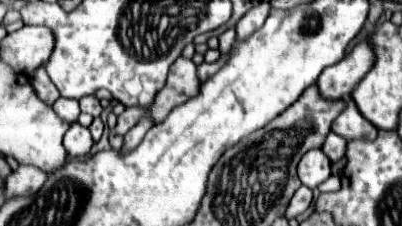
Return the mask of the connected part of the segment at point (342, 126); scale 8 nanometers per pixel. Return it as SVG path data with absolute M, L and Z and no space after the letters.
M346 101L344 111L334 119L332 131L342 135L344 139L374 139L378 129L374 129L374 125L370 125L360 113L358 107L354 105L354 101Z

